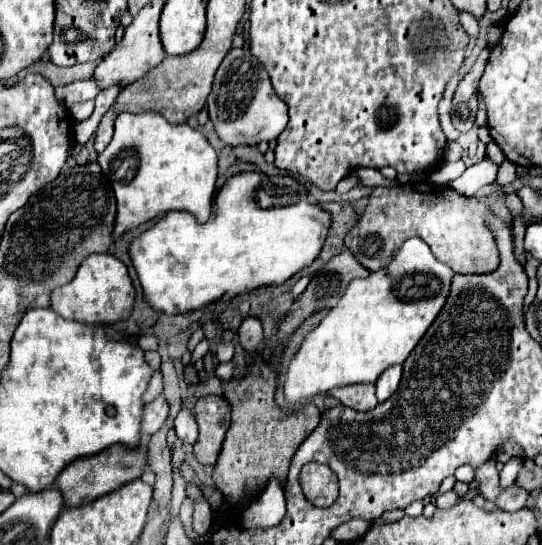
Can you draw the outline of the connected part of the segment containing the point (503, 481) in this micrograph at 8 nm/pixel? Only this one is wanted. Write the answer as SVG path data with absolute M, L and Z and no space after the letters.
M510 458L504 464L504 468L500 470L500 486L502 488L510 488L514 484L518 472L520 472L520 458Z

